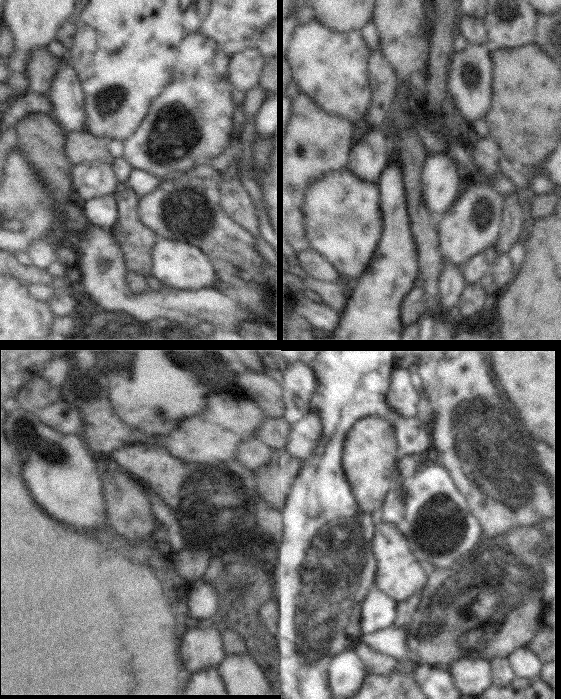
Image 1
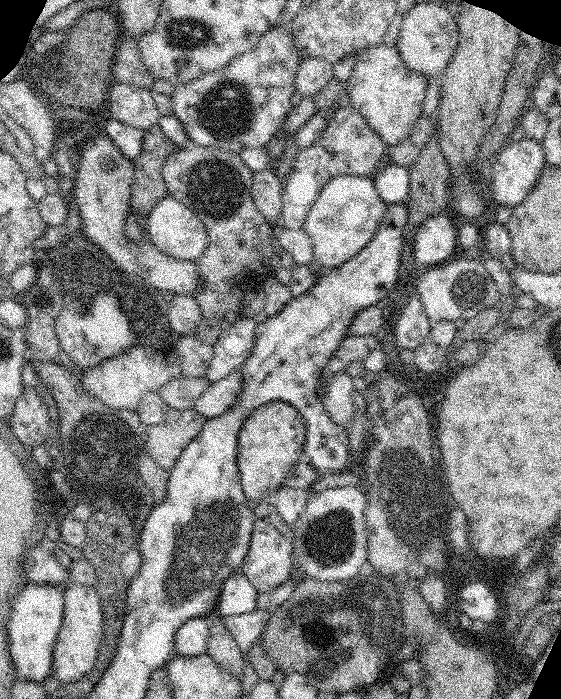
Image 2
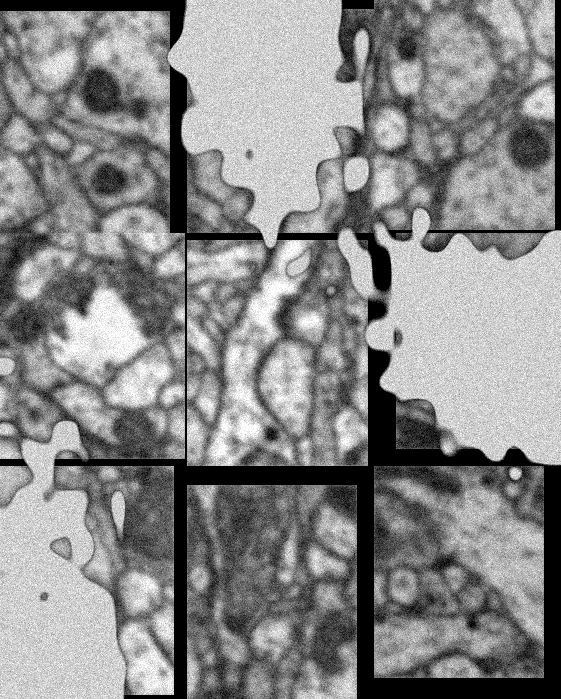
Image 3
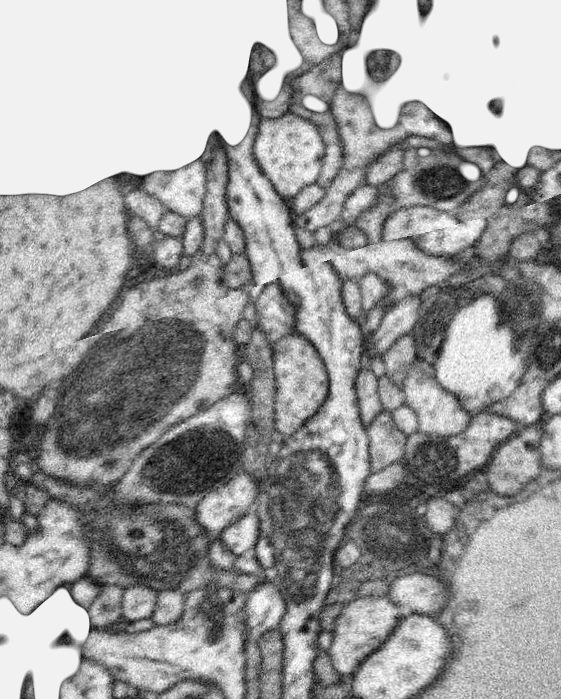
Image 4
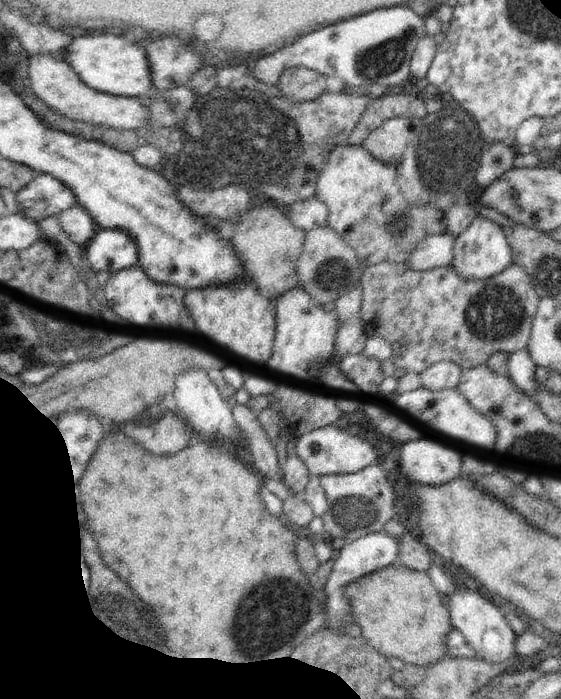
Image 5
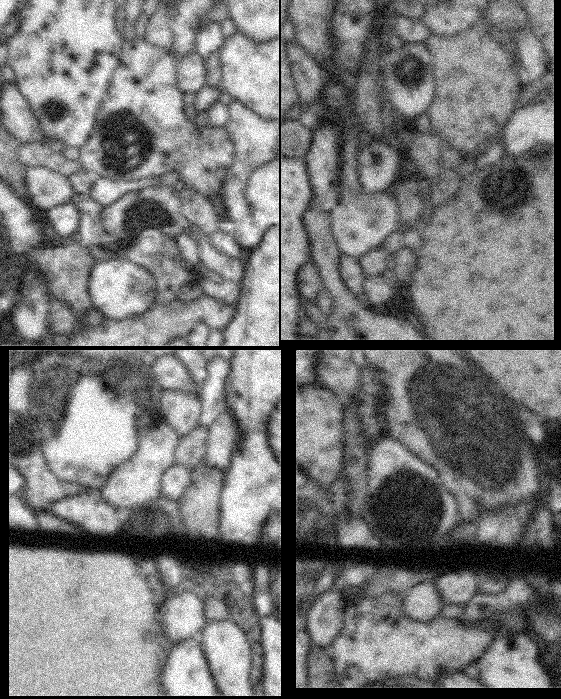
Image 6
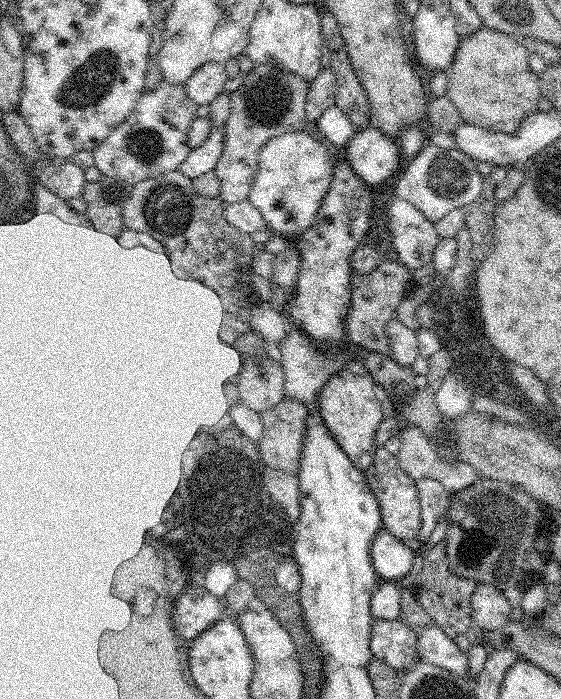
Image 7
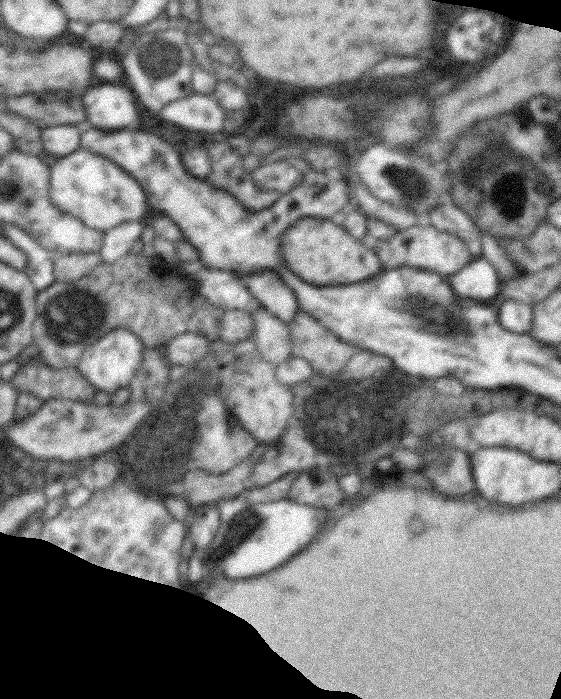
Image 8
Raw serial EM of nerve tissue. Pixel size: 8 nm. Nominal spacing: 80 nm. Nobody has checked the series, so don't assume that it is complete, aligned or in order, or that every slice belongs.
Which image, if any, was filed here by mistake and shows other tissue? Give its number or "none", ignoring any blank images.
none

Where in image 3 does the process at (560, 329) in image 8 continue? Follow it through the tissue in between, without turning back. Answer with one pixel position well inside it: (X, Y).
(340, 670)

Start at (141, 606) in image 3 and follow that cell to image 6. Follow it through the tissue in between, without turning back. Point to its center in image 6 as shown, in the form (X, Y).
(181, 616)

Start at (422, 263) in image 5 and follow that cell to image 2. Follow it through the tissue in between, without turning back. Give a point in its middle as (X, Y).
(183, 318)

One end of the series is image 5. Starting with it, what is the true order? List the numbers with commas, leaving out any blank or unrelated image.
5, 7, 8, 2, 1, 6, 4, 3

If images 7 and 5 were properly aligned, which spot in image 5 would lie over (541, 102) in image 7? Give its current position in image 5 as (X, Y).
(361, 634)

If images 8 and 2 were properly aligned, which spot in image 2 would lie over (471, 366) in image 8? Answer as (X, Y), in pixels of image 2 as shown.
(148, 583)

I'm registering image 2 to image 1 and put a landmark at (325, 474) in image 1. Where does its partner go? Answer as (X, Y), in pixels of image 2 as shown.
(218, 446)

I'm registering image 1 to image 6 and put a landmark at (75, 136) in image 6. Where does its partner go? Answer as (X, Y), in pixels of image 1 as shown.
(124, 129)

